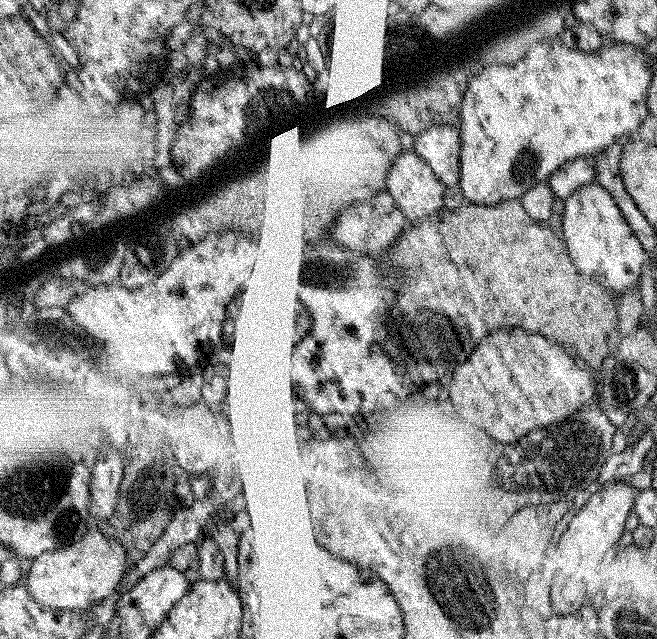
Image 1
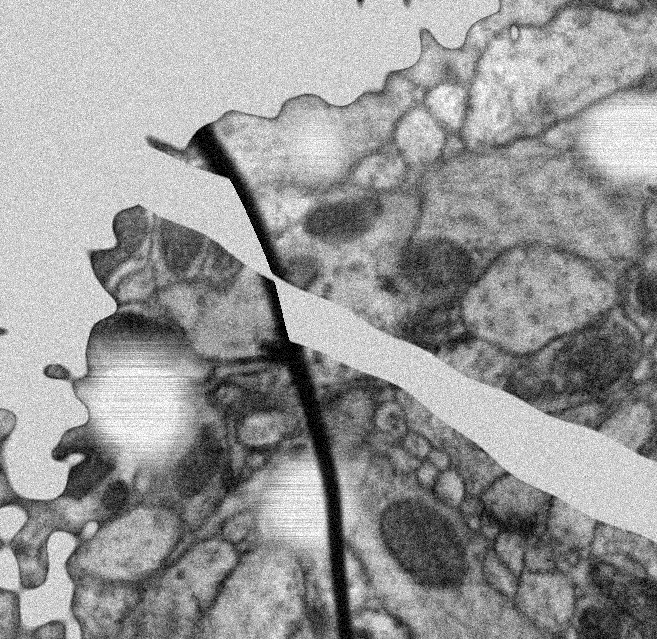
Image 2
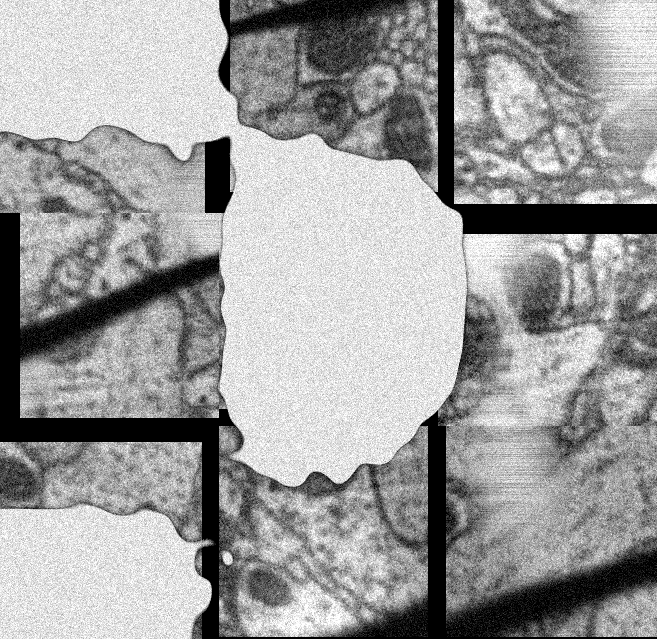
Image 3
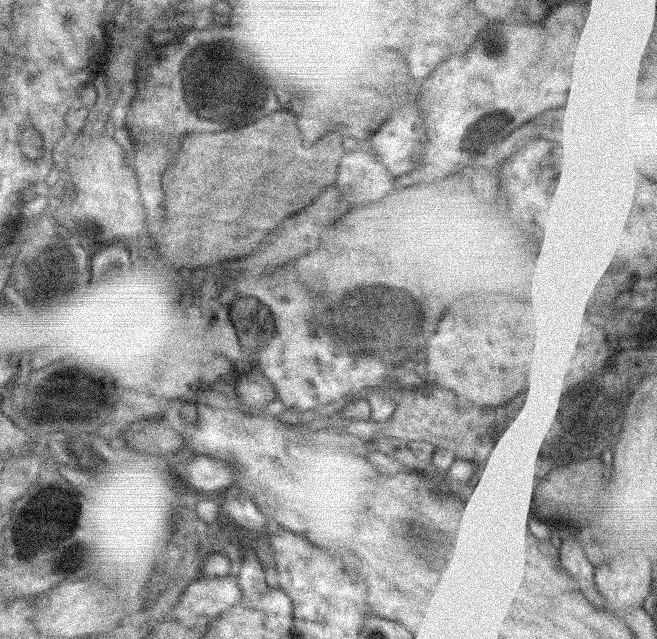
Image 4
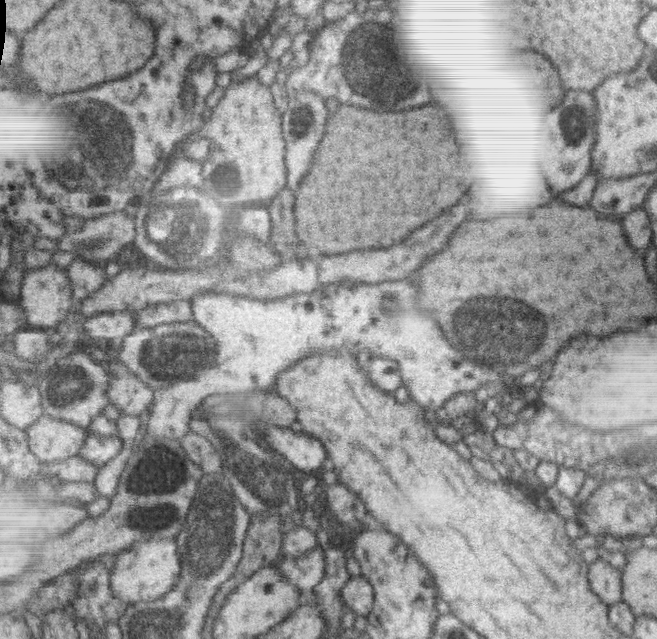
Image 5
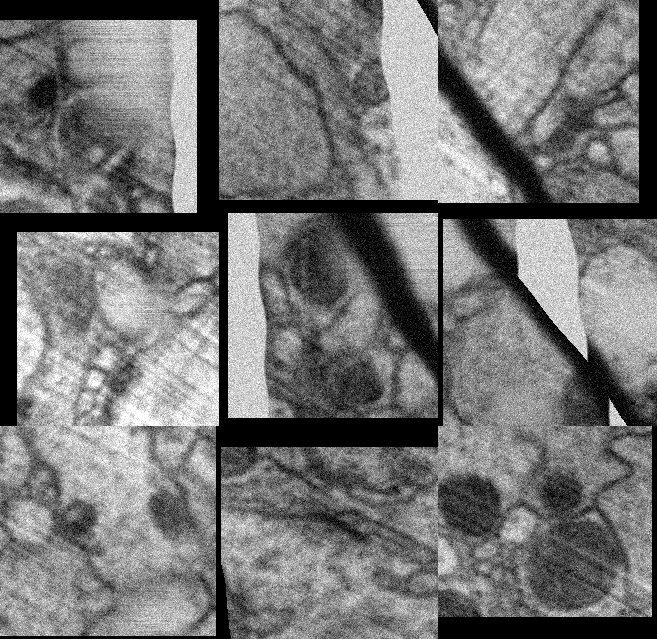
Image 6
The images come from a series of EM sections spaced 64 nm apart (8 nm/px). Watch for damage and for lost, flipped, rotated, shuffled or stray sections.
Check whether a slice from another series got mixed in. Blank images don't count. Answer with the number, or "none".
none

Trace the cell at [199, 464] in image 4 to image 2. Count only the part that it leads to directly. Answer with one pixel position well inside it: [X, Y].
[264, 429]

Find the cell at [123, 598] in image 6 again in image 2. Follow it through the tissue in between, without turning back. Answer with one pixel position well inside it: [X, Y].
[447, 104]

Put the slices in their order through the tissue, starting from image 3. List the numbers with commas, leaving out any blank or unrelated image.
3, 5, 6, 4, 1, 2

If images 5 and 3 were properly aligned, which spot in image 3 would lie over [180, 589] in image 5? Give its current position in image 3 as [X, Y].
[541, 17]

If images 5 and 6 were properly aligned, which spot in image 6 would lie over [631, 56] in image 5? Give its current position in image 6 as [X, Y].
[67, 554]

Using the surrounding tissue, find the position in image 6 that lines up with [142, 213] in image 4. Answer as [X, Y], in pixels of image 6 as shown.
[36, 31]

